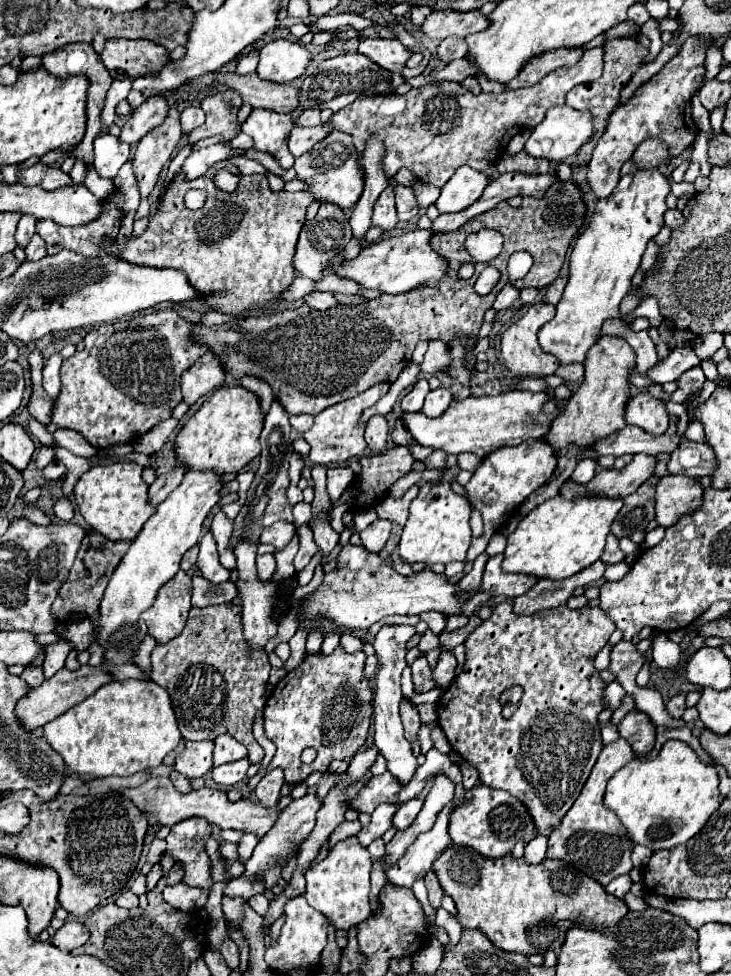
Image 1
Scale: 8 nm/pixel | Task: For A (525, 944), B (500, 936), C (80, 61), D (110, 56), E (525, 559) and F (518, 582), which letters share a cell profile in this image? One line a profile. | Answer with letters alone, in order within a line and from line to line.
A B
C
D
E
F

